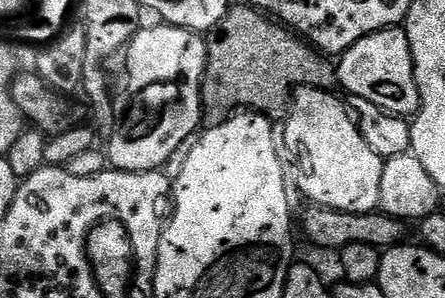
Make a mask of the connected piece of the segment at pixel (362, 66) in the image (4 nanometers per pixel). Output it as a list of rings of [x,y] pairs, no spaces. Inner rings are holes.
[[[391,28],[361,38],[341,55],[336,66],[336,78],[347,95],[363,98],[390,114],[413,116],[418,112],[420,96],[414,75],[414,61],[405,29]]]

